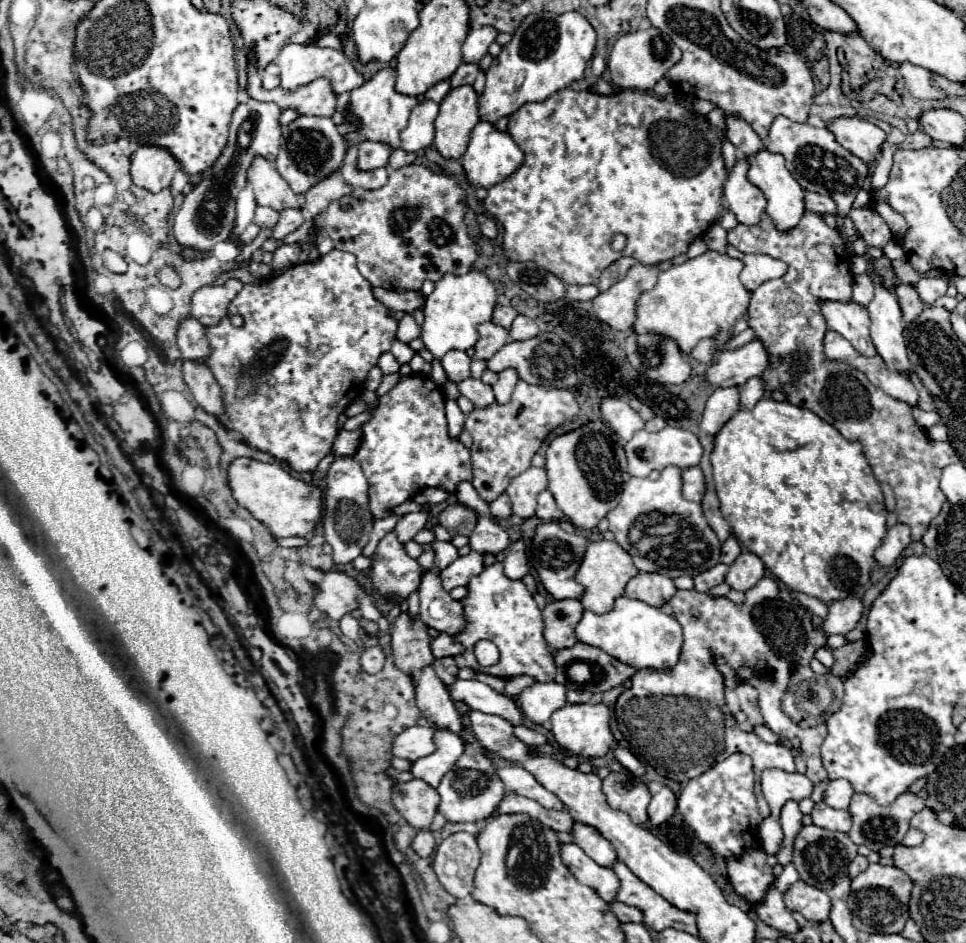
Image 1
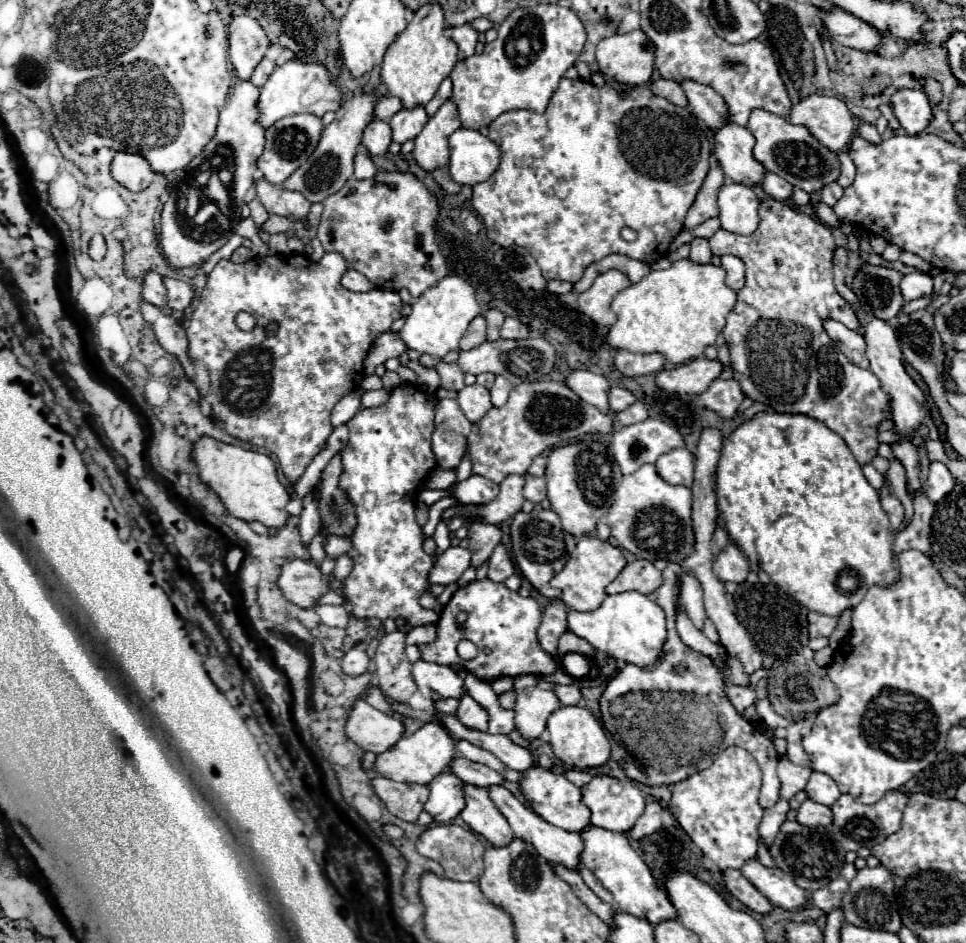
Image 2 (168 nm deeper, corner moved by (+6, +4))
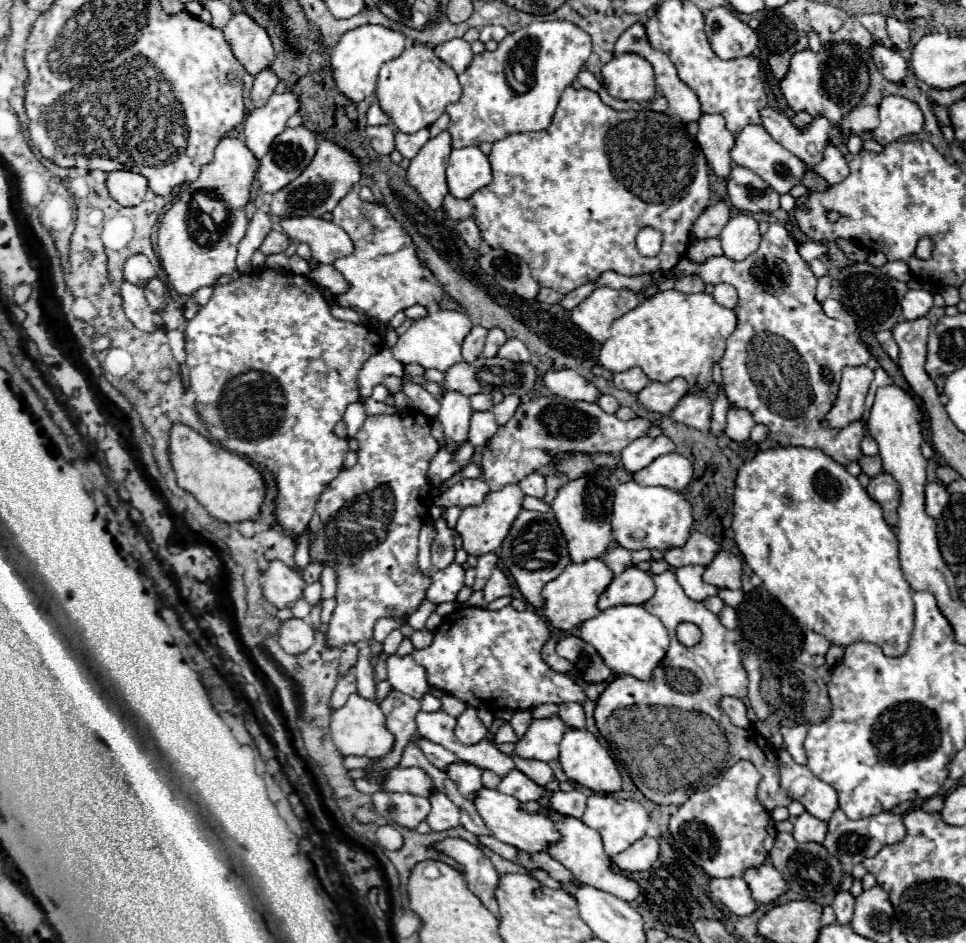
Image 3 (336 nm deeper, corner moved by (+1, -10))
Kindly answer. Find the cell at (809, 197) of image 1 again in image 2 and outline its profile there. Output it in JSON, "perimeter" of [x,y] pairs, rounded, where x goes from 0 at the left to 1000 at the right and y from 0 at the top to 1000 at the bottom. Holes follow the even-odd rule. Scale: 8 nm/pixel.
{"perimeter":[[[794,182],[794,187],[790,189],[790,195],[788,195],[788,201],[802,212],[819,212],[819,208],[821,208],[821,197],[815,191],[811,191],[808,187],[802,187],[800,182]]]}

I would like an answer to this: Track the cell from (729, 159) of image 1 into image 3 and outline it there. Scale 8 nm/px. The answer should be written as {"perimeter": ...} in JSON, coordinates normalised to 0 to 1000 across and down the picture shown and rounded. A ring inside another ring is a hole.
{"perimeter":[[[741,212],[718,235],[716,248],[720,252],[725,252],[725,255],[729,255],[729,252],[743,252],[747,242],[754,238],[754,233],[756,233],[754,218],[749,214],[745,214],[745,212]]]}

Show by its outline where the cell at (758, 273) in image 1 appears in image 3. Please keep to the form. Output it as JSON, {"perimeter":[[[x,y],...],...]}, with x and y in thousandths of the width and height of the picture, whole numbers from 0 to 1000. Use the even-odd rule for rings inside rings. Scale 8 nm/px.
{"perimeter":[[[743,301],[743,303],[739,303],[737,314],[739,314],[739,318],[741,318],[745,324],[749,324],[749,327],[760,327],[762,320],[764,320],[762,305],[760,305],[760,303],[754,303],[754,301]]]}

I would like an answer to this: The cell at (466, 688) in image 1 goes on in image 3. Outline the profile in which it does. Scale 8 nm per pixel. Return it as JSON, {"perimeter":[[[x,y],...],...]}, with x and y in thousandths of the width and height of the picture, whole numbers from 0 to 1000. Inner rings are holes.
{"perimeter":[[[406,694],[402,696],[402,723],[406,725],[408,732],[422,736],[427,740],[437,740],[445,727],[441,723],[439,708],[433,706],[427,696],[412,696]]]}

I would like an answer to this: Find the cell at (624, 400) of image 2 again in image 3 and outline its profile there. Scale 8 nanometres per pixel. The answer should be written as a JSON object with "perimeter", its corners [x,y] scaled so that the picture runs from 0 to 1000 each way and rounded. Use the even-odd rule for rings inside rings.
{"perimeter":[[[621,418],[621,422],[617,424],[617,428],[619,428],[625,437],[629,437],[629,439],[636,439],[636,437],[640,435],[640,431],[642,431],[642,426],[640,426],[636,420],[631,420],[631,418]]]}

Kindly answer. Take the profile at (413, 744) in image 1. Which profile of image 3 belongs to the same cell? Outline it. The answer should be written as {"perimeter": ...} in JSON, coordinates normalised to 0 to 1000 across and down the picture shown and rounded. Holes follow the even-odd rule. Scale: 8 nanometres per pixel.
{"perimeter":[[[366,734],[360,740],[360,744],[344,757],[342,776],[344,776],[344,785],[346,785],[348,793],[356,802],[364,800],[364,802],[393,804],[393,802],[402,800],[402,795],[406,793],[406,778],[402,778],[402,774],[398,774],[398,759],[395,759],[393,749],[387,742],[373,738],[371,734]]]}

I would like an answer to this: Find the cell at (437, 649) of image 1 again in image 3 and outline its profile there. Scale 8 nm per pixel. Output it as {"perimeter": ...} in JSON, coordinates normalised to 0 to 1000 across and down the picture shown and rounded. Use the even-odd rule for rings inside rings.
{"perimeter":[[[429,668],[429,672],[424,674],[429,687],[445,685],[447,683],[447,677],[449,677],[449,670],[443,670],[443,668]]]}

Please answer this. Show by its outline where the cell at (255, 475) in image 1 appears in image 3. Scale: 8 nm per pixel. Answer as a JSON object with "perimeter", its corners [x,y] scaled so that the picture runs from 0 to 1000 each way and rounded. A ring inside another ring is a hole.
{"perimeter":[[[180,450],[176,454],[174,484],[182,501],[184,515],[197,522],[219,549],[240,556],[248,551],[261,551],[269,543],[269,534],[273,528],[271,505],[246,481],[219,471],[215,464],[193,450]]]}

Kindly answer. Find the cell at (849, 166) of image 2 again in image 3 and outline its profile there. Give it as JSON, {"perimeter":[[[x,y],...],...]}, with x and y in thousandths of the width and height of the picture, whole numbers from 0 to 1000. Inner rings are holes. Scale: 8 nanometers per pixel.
{"perimeter":[[[857,155],[851,161],[851,170],[843,176],[843,180],[857,195],[870,195],[878,187],[878,174],[874,172],[874,165],[865,155]]]}

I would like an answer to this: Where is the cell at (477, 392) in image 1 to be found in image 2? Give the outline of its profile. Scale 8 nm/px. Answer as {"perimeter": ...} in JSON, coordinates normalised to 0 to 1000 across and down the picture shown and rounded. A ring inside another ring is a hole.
{"perimeter":[[[496,407],[481,409],[475,416],[473,426],[475,426],[475,431],[477,431],[477,435],[479,435],[479,439],[483,441],[486,448],[498,445],[504,439],[504,435],[508,433],[506,414],[502,409],[496,409]]]}

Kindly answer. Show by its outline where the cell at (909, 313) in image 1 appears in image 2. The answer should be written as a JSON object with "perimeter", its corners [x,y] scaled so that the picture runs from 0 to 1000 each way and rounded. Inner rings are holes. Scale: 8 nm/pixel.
{"perimeter":[[[893,280],[893,284],[885,293],[883,310],[898,331],[910,335],[916,341],[922,341],[931,335],[937,322],[931,299],[933,291],[929,286]]]}

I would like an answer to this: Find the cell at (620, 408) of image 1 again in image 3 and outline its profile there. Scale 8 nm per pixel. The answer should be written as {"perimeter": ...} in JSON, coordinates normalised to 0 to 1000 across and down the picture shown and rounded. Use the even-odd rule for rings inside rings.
{"perimeter":[[[567,392],[559,399],[559,403],[563,405],[563,409],[580,422],[586,424],[607,424],[607,426],[617,426],[621,416],[617,414],[617,409],[609,403],[605,403],[598,394],[594,392]]]}

